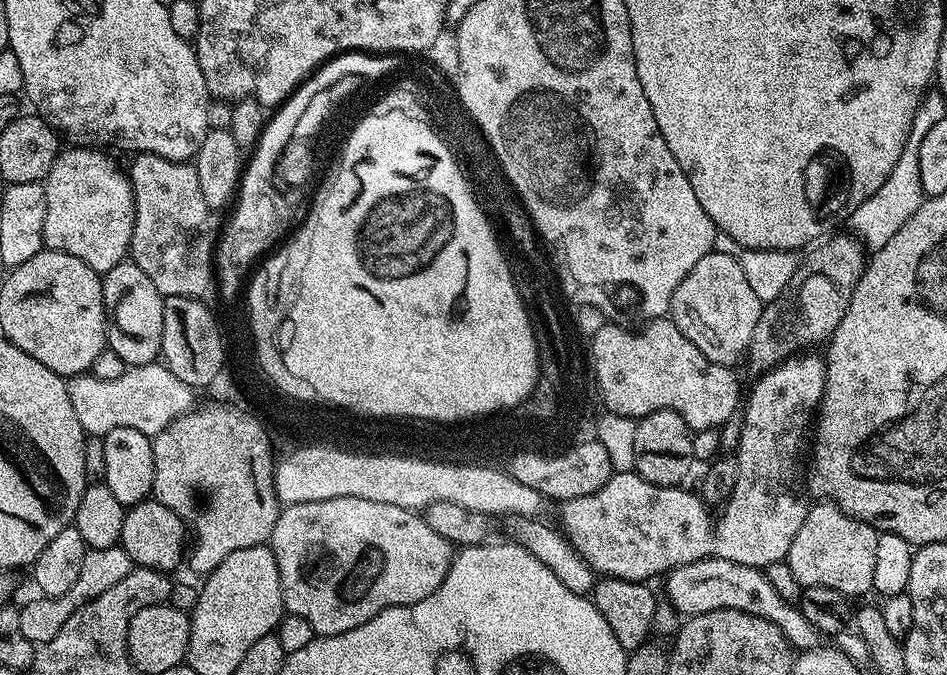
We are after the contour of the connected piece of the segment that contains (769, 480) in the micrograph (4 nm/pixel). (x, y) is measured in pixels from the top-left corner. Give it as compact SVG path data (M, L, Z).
M808 350L803 354L797 354L788 357L787 360L782 361L781 364L776 365L775 368L770 368L766 372L759 373L755 377L756 381L752 384L752 389L747 389L746 399L742 404L742 416L744 412L744 420L742 419L743 439L738 445L738 459L740 461L740 473L738 474L738 482L734 486L732 496L730 499L724 501L722 507L719 509L720 517L716 521L712 521L709 505L705 504L703 499L695 491L687 492L687 487L677 486L675 488L667 488L666 486L657 486L642 479L636 471L618 472L613 471L612 476L606 482L606 486L602 486L598 490L594 490L594 494L586 494L582 498L570 498L563 501L559 505L560 516L564 519L564 526L562 525L562 532L567 536L569 543L573 545L580 552L585 562L593 569L596 574L603 574L608 578L615 578L618 580L638 580L641 582L651 581L651 576L663 577L665 574L672 571L672 569L689 564L690 562L698 562L699 560L707 560L710 556L717 556L719 560L729 560L730 562L738 562L742 566L750 566L751 568L758 568L766 570L774 562L779 560L787 561L788 551L790 550L790 542L794 542L795 536L798 534L802 522L806 522L806 514L808 513L810 504L809 501L804 501L804 488L806 492L806 484L800 481L800 451L805 451L806 440L804 444L804 435L809 435L810 429L814 424L814 417L817 415L820 407L820 400L824 396L824 387L826 386L826 374L828 373L826 367L826 360L823 355L815 356L815 351Z

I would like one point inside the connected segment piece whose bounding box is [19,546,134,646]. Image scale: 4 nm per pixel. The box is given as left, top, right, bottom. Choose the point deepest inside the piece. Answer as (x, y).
(41, 619)

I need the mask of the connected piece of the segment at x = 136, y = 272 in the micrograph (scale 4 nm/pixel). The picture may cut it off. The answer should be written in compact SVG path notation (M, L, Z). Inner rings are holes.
M125 258L114 270L103 273L102 298L108 331L107 351L118 354L125 366L137 368L143 364L155 364L162 346L162 318L165 296L158 286L142 274L137 264Z

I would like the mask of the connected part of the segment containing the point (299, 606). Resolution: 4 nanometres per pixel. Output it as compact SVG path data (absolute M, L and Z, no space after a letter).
M330 498L322 502L302 502L301 504L287 505L276 520L270 547L278 562L278 574L282 582L282 598L285 609L293 616L306 618L306 622L310 622L310 626L316 631L317 636L342 634L346 630L354 630L358 626L362 626L362 622L370 622L370 618L374 618L382 610L403 604L422 602L422 598L434 594L434 590L438 590L438 586L442 586L442 582L452 565L454 555L454 545L446 538L442 538L442 534L435 532L424 521L424 517L419 511L402 506L390 506L386 502L370 502L366 498Z

